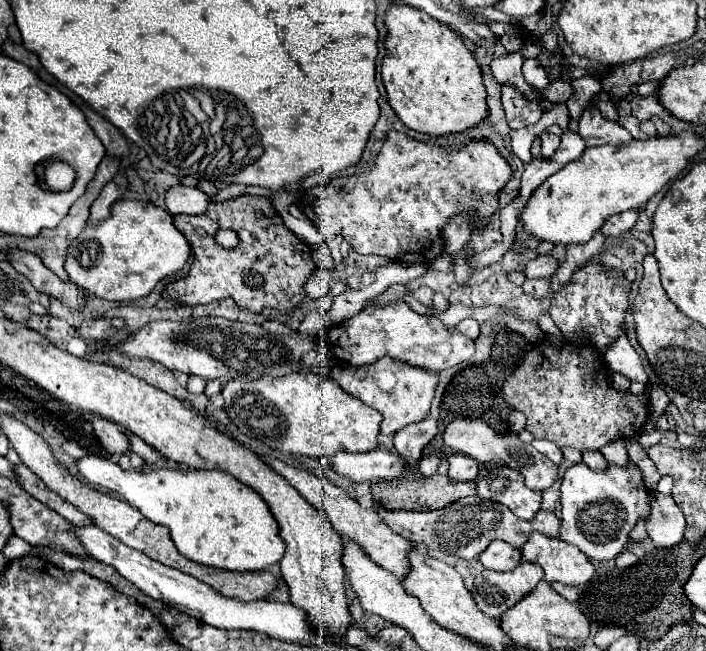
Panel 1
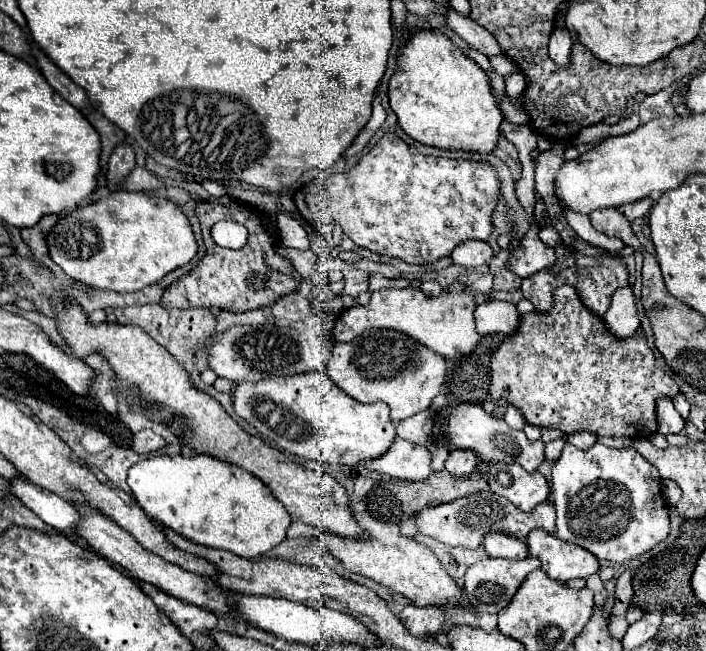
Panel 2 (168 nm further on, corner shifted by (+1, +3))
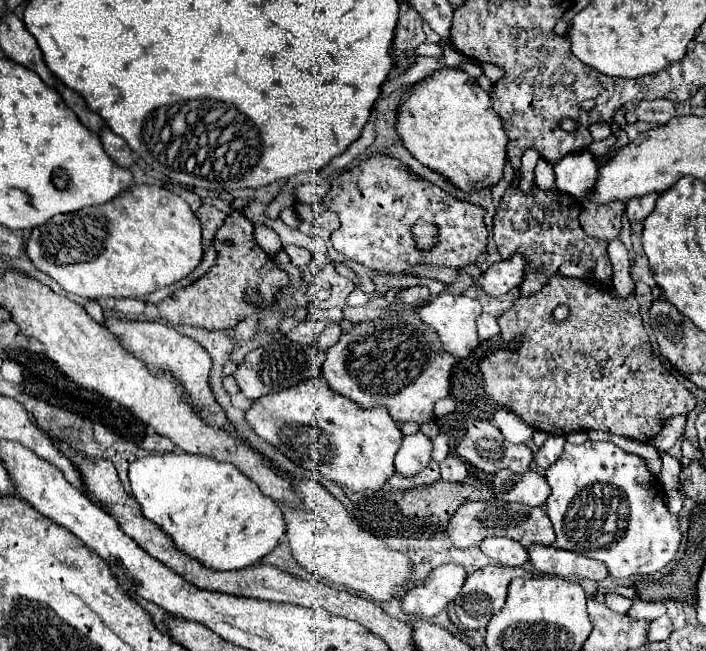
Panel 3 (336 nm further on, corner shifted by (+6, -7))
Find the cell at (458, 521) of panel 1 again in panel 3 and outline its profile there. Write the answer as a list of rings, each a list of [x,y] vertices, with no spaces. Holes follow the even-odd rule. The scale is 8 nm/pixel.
[[[491,498],[487,502],[465,502],[449,520],[449,526],[445,528],[447,538],[451,544],[459,550],[479,546],[489,536],[505,536],[511,540],[517,540],[521,546],[529,548],[531,544],[553,544],[555,532],[553,524],[543,508],[531,508],[523,504],[505,504],[503,500]]]

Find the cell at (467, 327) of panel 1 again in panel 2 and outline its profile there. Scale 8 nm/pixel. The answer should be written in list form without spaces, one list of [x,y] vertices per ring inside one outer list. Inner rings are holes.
[[[486,300],[476,306],[474,312],[476,318],[476,330],[478,334],[514,334],[514,328],[518,328],[518,310],[516,304],[504,302],[504,300]]]

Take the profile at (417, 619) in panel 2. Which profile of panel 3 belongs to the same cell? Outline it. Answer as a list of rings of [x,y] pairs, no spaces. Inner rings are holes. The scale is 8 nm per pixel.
[[[443,564],[433,570],[425,584],[415,586],[403,596],[403,612],[415,620],[429,620],[437,616],[459,594],[465,570],[459,564]]]

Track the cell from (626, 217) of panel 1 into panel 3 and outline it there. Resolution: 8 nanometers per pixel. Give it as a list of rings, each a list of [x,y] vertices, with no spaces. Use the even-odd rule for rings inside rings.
[[[649,194],[649,196],[637,198],[637,200],[629,200],[627,208],[625,208],[625,216],[631,222],[645,220],[651,214],[651,210],[655,208],[655,200],[657,200],[657,194]]]

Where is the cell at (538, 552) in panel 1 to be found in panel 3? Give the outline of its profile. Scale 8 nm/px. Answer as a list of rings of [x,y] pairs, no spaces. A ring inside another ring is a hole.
[[[533,544],[527,548],[527,552],[533,568],[545,576],[559,576],[569,580],[603,580],[609,576],[607,568],[601,562],[591,560],[587,556],[579,556],[569,550]]]

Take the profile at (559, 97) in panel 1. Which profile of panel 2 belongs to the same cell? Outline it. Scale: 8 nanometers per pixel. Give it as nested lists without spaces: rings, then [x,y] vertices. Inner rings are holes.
[[[514,72],[514,74],[506,76],[504,82],[506,82],[506,92],[512,98],[518,98],[522,94],[522,90],[526,88],[526,80],[524,80],[524,76],[520,72]]]

